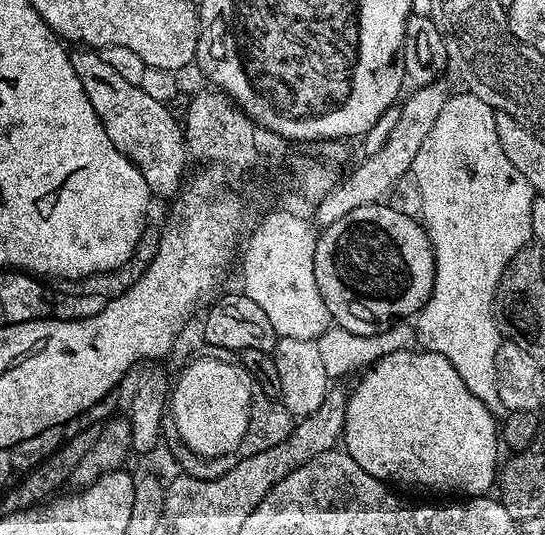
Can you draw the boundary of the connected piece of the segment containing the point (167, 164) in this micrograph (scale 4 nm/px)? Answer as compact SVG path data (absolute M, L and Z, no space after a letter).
M88 47L74 50L67 57L73 68L73 77L79 79L81 92L91 99L91 107L95 107L95 115L99 115L107 139L111 139L111 143L115 143L115 147L140 171L154 198L176 198L183 188L181 176L187 162L182 122L173 118L166 102L151 99L147 91L135 83L127 83L127 79L122 79L110 65L103 63L98 50Z

